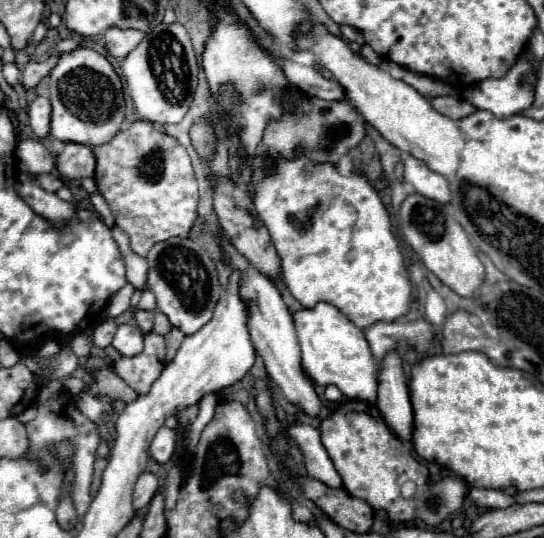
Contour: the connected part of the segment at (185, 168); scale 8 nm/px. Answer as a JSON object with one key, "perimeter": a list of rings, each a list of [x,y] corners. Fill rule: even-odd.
{"perimeter":[[[139,120],[139,122],[133,122],[129,128],[117,132],[113,140],[109,140],[107,144],[95,146],[93,154],[97,158],[97,168],[93,176],[97,182],[97,188],[101,196],[109,202],[109,208],[113,210],[117,218],[117,226],[129,236],[131,250],[135,254],[145,256],[157,242],[169,240],[173,236],[185,238],[189,234],[197,218],[199,192],[197,192],[197,180],[193,174],[191,158],[187,150],[173,136],[167,136],[155,130],[151,122]]]}

